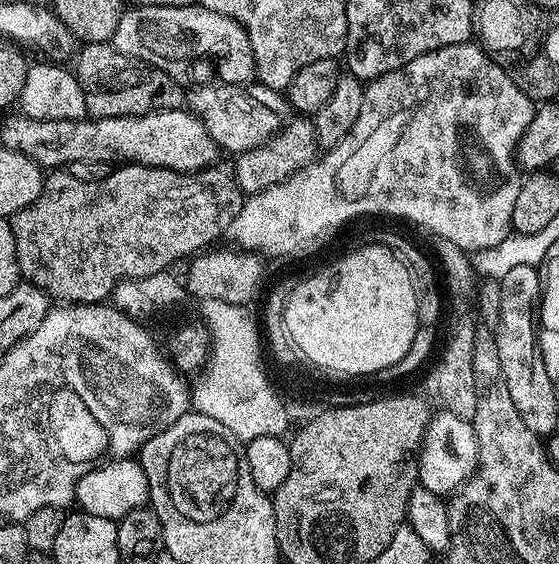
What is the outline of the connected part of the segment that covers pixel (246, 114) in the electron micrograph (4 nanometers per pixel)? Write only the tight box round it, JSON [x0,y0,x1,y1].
[187,82,291,154]

